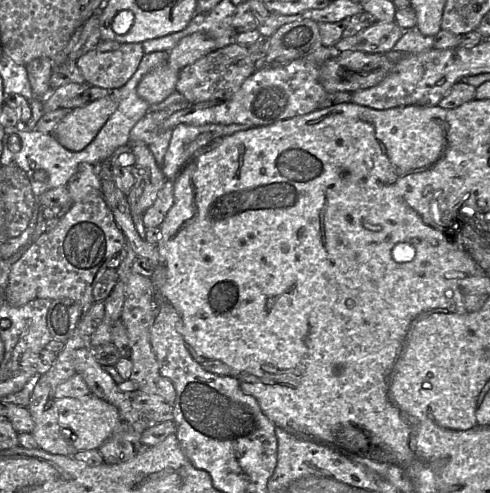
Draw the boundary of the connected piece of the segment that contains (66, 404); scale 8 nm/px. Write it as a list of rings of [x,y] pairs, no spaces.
[[[93,394],[80,398],[56,399],[54,407],[57,412],[58,423],[62,429],[62,435],[72,443],[76,451],[99,449],[112,436],[116,427],[122,421],[115,406]]]

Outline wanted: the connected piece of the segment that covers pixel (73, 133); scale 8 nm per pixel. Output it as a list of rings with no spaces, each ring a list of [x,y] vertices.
[[[112,91],[107,96],[71,111],[57,124],[52,134],[70,151],[83,150],[117,109]]]

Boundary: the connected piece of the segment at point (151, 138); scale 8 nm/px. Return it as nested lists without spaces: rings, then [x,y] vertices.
[[[178,102],[162,110],[148,111],[132,128],[129,145],[134,142],[145,143],[153,154],[157,165],[162,168],[172,130],[162,130],[161,124],[172,114],[189,105],[191,104],[188,102]]]

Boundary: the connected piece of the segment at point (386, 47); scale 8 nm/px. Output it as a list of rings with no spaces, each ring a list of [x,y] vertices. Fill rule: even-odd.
[[[376,22],[351,37],[342,37],[334,46],[338,53],[361,51],[385,54],[391,51],[404,31],[394,22]]]

